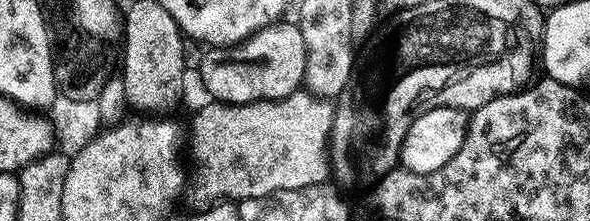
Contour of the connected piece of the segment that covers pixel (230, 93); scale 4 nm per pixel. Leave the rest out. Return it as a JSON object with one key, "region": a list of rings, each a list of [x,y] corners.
{"region":[[[281,24],[264,25],[236,44],[209,47],[204,50],[205,54],[201,57],[201,81],[212,100],[224,101],[227,105],[242,105],[252,101],[277,101],[281,97],[290,97],[298,90],[305,59],[303,35],[297,30],[296,24]]]}

